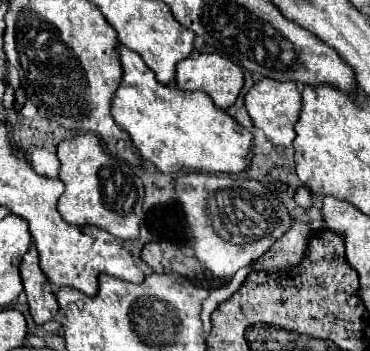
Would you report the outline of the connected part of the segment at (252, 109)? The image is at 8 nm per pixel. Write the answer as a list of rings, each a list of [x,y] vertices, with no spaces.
[[[262,79],[258,81],[244,97],[244,105],[246,111],[254,123],[254,127],[258,127],[260,131],[264,131],[264,135],[276,145],[276,147],[290,147],[296,133],[294,133],[294,123],[298,121],[300,109],[302,109],[302,95],[300,89],[294,81],[274,81],[274,79]]]

